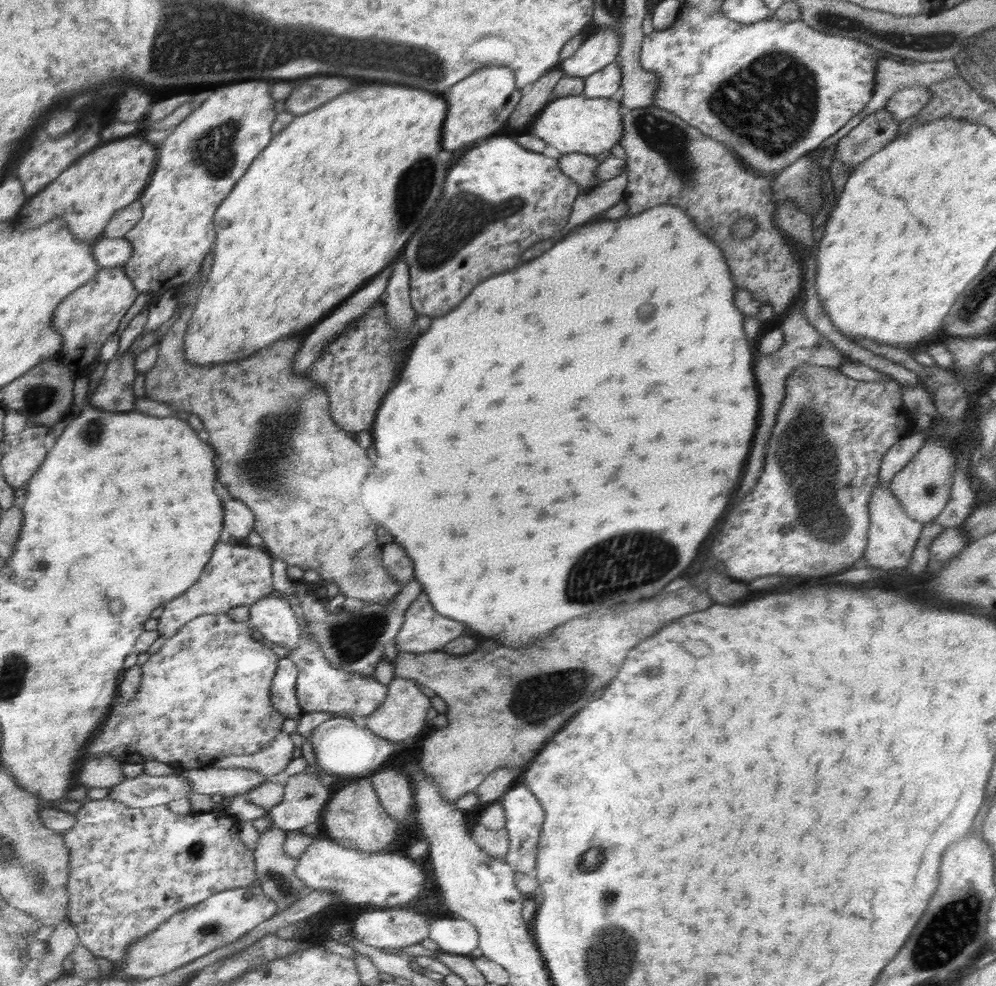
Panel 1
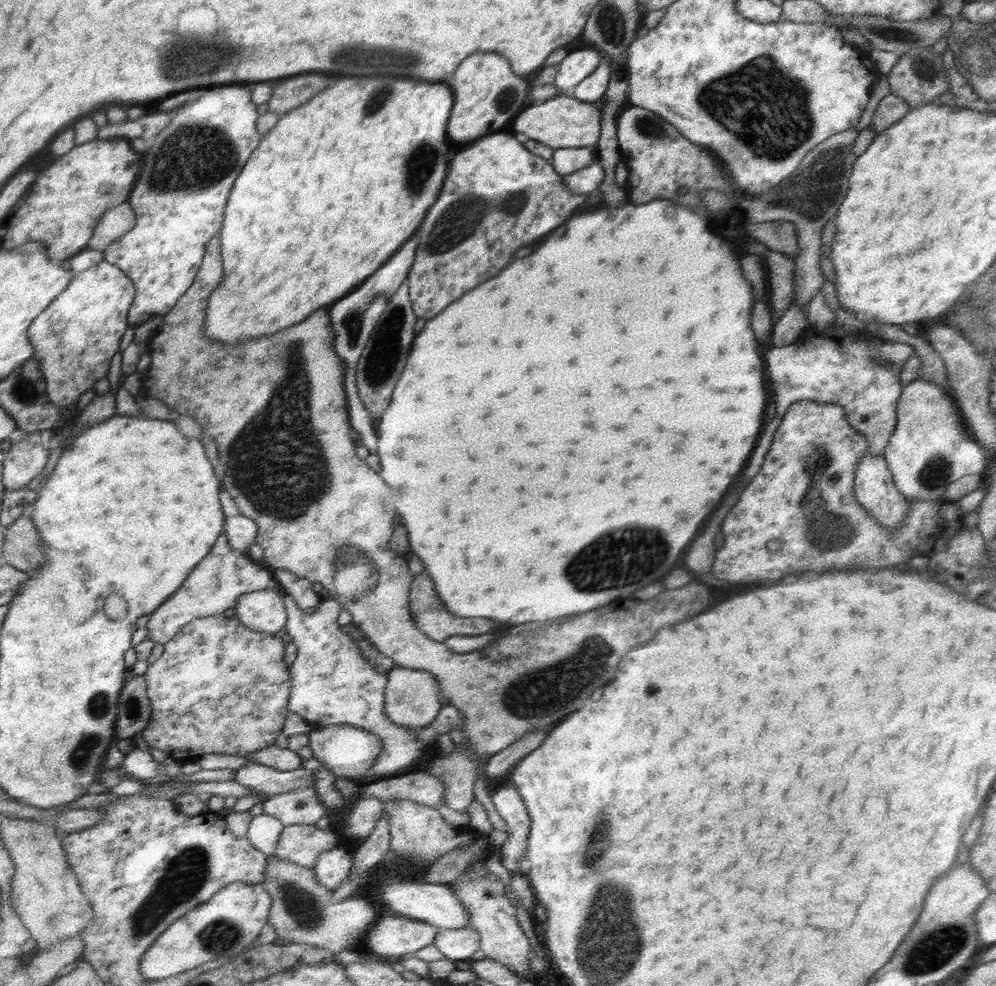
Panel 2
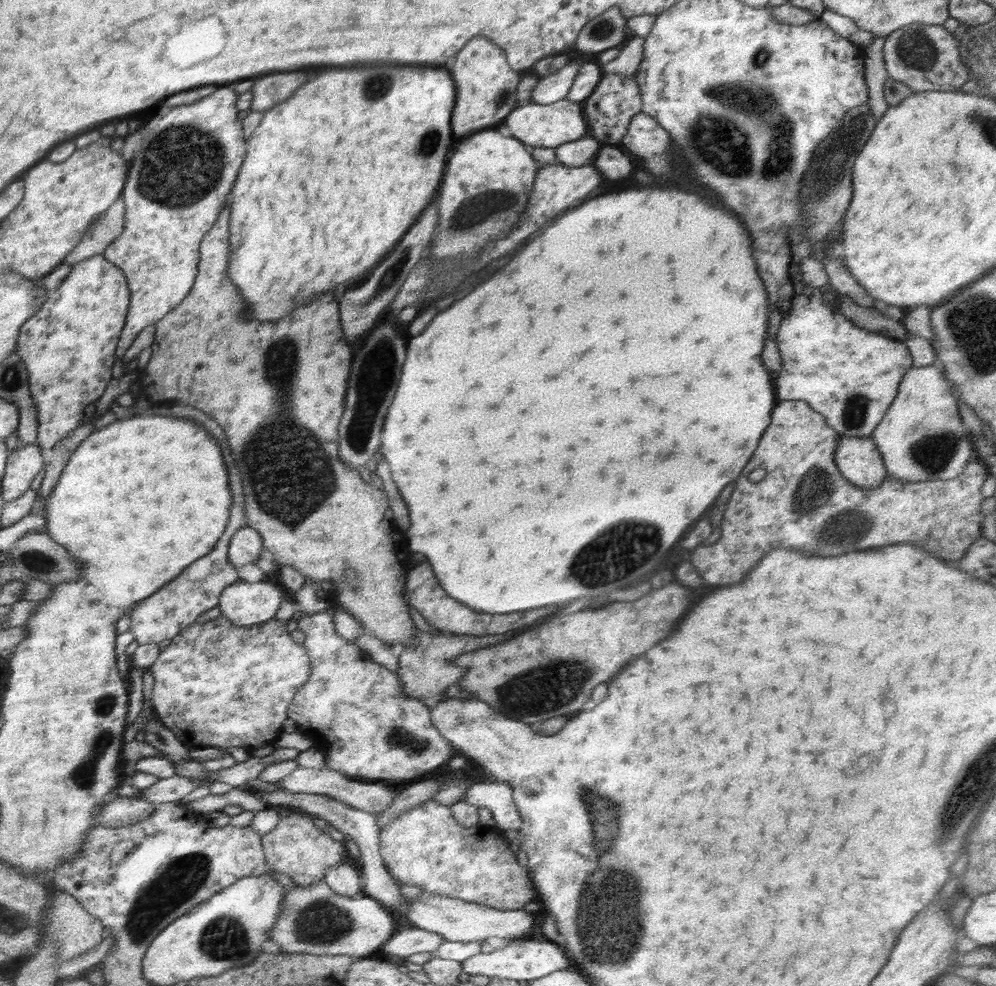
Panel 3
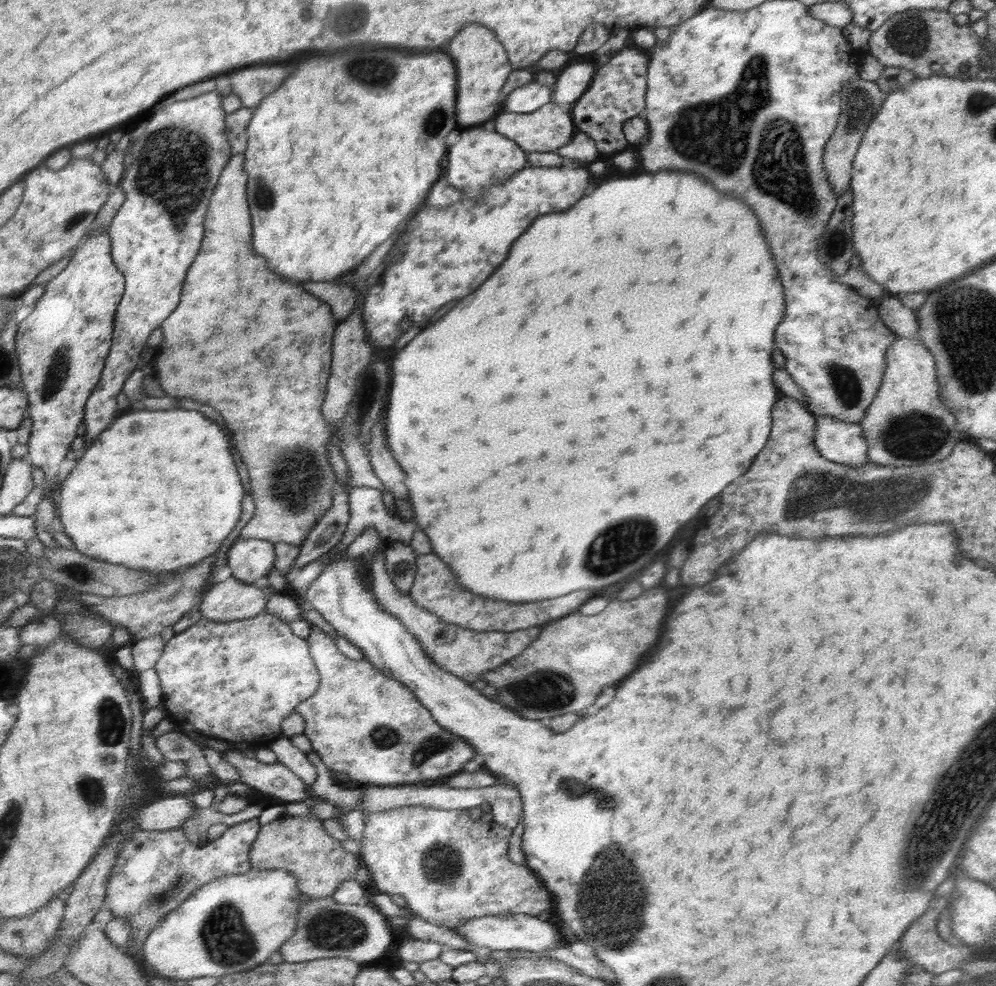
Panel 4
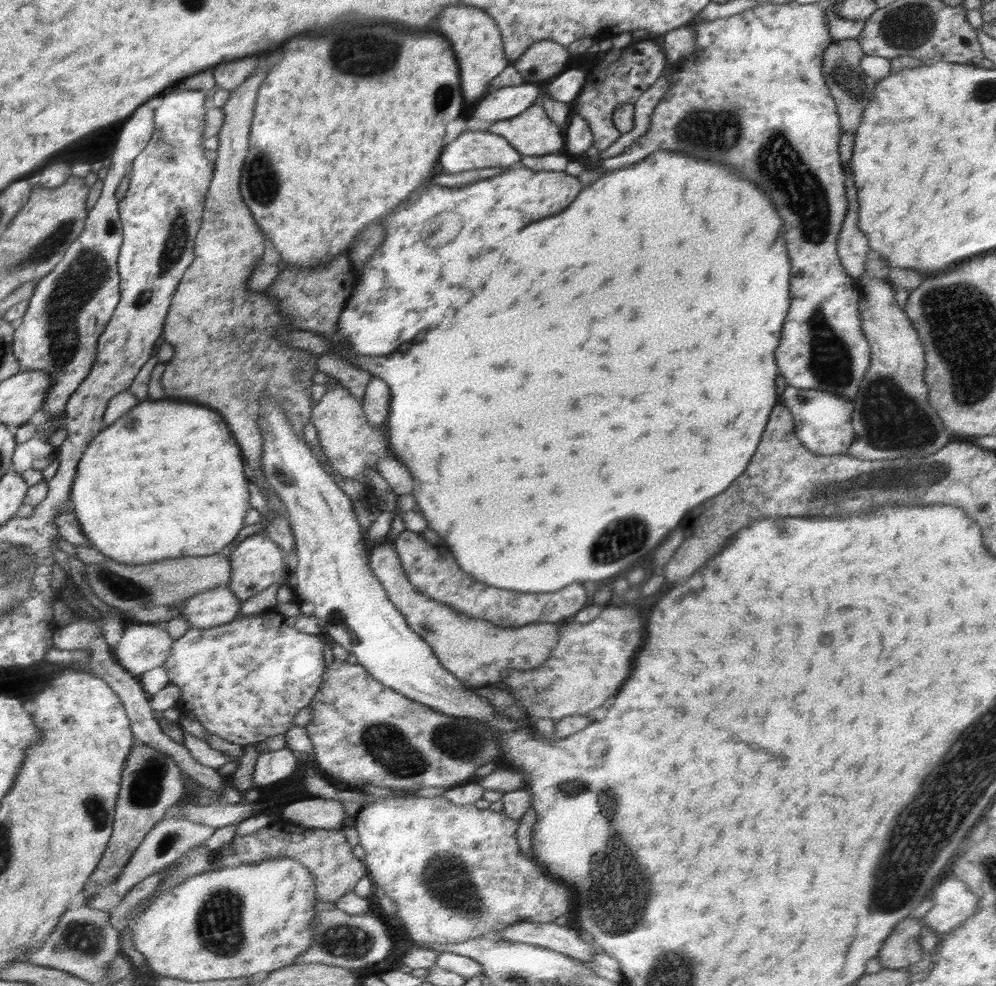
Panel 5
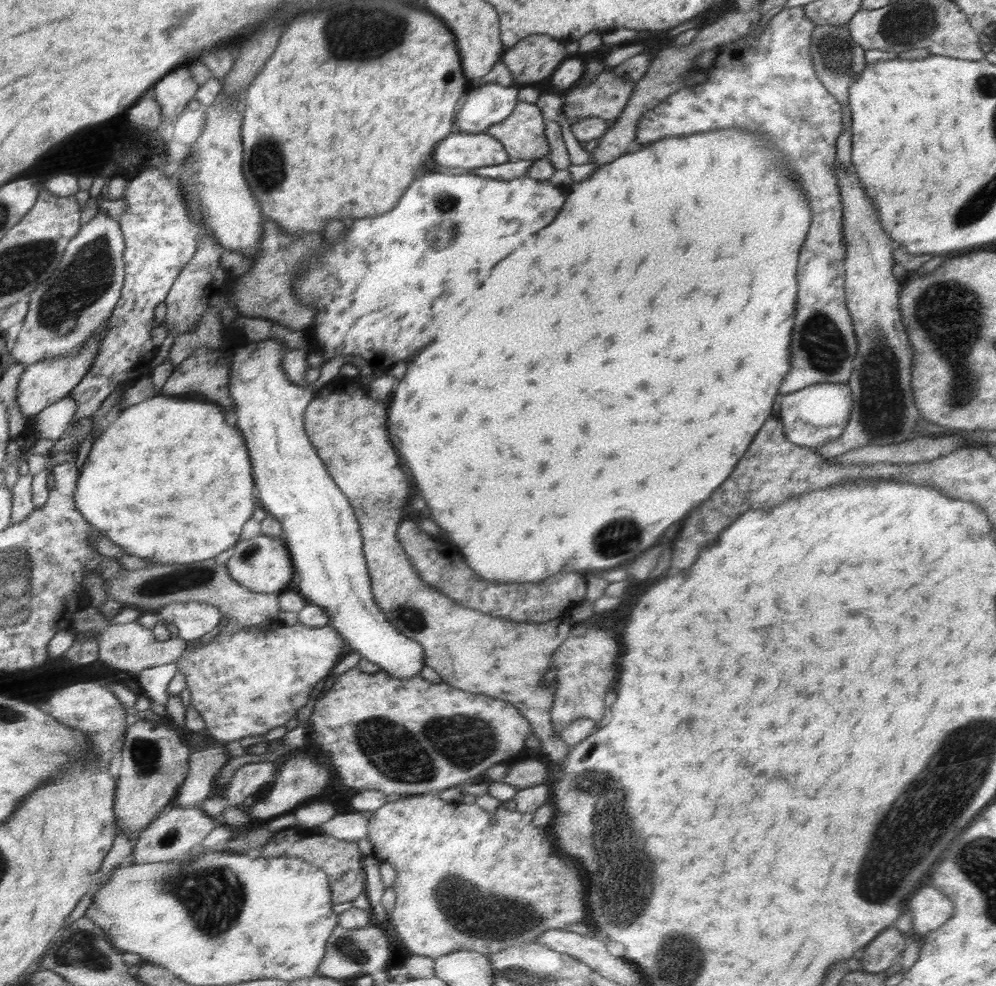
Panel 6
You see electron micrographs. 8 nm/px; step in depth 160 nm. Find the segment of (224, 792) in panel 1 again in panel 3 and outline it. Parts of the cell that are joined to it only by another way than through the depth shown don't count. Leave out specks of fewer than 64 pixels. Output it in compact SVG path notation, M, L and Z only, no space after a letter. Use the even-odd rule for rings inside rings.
M298 766L294 772L291 772L276 783L278 787L282 787L284 791L291 793L310 793L329 796L330 798L342 801L344 804L350 805L355 809L378 816L382 814L388 806L390 806L400 788L390 789L380 782L357 781L354 778L343 778L342 774L328 767L323 769L312 769Z

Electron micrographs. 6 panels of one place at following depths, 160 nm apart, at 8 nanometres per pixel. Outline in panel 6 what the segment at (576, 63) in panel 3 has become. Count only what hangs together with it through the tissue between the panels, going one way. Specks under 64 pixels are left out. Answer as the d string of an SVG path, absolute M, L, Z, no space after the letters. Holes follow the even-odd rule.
M488 83L464 94L449 134L457 130L458 133L478 134L503 122L520 102L517 92L518 86Z

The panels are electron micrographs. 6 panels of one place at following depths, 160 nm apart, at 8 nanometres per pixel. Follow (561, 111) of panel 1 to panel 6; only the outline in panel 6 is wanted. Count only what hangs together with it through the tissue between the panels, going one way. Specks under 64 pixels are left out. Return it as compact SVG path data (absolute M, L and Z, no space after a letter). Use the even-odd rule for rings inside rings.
M518 102L512 114L486 131L502 143L510 161L536 162L549 153L544 118L534 103Z

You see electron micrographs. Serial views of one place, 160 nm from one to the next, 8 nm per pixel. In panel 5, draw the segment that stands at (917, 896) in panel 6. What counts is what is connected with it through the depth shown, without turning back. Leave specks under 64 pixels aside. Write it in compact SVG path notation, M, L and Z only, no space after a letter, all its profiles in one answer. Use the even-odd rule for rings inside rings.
M956 877L942 878L928 894L934 906L923 916L923 924L943 937L975 915L979 898Z

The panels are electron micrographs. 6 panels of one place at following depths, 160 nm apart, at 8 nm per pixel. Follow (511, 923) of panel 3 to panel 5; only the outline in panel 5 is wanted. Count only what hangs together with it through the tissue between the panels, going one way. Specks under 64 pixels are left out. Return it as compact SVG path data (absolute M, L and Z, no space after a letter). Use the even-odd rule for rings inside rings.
M517 922L497 933L502 935L504 941L541 946L583 962L592 961L598 948L582 940L579 930L553 922Z

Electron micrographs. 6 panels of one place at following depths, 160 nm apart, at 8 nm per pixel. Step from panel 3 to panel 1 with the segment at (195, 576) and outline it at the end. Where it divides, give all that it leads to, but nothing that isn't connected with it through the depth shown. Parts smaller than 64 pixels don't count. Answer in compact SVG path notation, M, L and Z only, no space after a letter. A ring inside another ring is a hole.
M218 541L214 554L204 566L200 578L184 594L164 605L156 632L168 639L194 618L208 614L224 614L236 606L252 606L273 591L272 558L263 546Z

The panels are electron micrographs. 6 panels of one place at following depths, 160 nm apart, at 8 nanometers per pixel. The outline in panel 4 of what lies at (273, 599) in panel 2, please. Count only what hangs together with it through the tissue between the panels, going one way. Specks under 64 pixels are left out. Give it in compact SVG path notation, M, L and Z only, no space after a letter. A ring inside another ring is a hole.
M230 577L224 582L216 583L204 594L204 600L199 606L203 618L217 622L232 622L254 618L266 611L266 605L273 593L265 590L263 583L242 583Z

